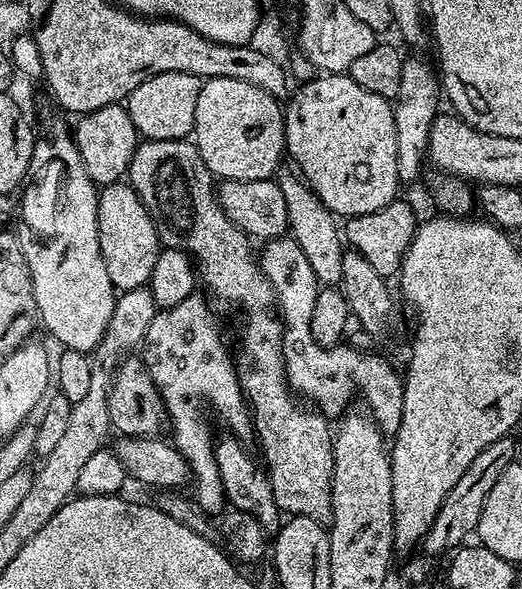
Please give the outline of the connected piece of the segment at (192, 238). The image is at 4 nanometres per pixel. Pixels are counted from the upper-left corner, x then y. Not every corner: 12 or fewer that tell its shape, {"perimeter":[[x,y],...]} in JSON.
{"perimeter":[[189,138],[147,139],[128,182],[161,246],[242,306],[234,366],[278,510],[332,519],[327,416],[286,382],[251,237]]}

